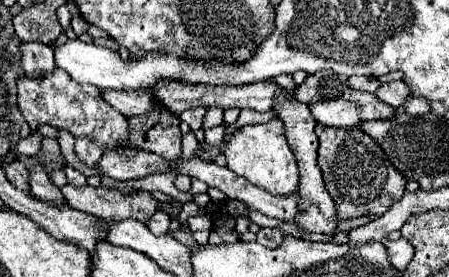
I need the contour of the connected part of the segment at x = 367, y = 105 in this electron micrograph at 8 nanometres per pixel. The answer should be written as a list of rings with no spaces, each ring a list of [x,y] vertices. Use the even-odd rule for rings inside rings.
[[[349,89],[343,95],[347,101],[355,101],[361,109],[361,121],[371,121],[371,119],[387,119],[395,115],[395,109],[391,109],[387,103],[383,103],[381,99],[375,99],[373,93],[365,93],[365,91],[357,91],[357,89]]]

